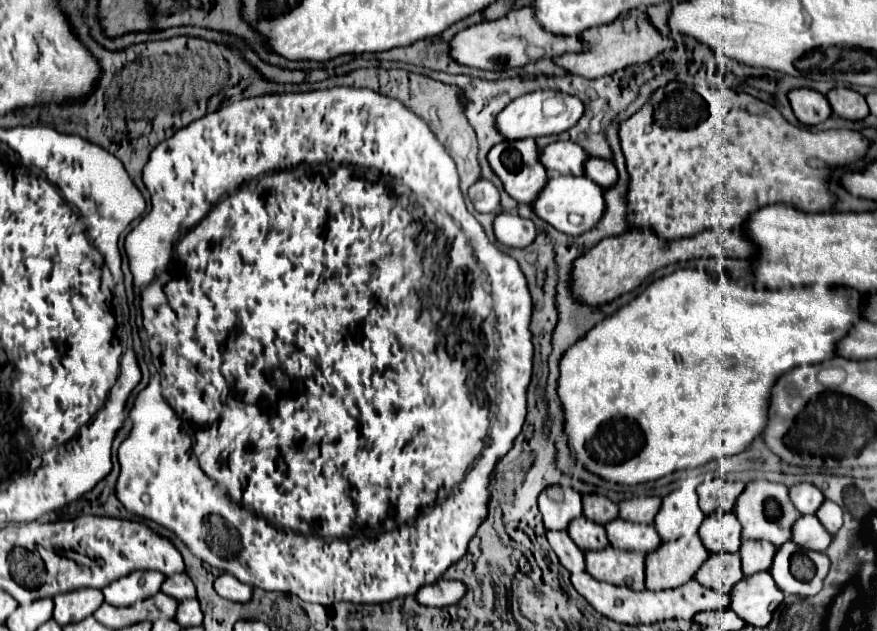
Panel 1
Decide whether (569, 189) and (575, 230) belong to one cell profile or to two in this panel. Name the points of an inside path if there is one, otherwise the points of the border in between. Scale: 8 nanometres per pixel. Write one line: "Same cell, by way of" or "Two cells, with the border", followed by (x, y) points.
Same cell, by way of (562, 219), (569, 229)

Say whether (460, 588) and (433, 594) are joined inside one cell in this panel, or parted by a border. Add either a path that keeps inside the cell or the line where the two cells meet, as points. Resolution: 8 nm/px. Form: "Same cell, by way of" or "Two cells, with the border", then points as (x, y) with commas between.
Same cell, by way of (439, 600)

